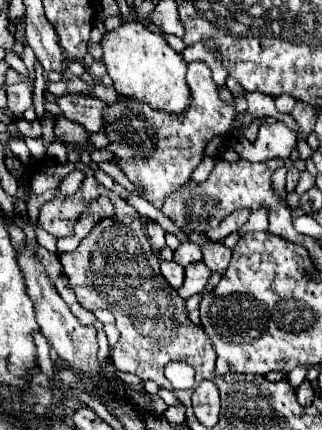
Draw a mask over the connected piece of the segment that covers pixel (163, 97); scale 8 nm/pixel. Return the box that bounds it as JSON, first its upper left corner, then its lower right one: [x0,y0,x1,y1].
[101,21,191,113]

